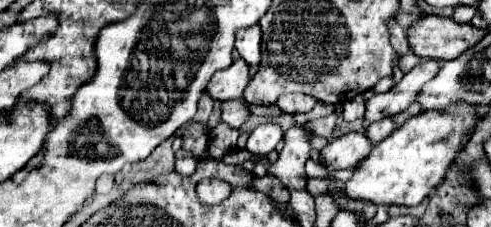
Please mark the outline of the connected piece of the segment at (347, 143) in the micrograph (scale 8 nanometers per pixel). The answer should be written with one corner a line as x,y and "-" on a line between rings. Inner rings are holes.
347,133
333,141
329,141
319,151
319,161
327,169
349,169
363,161
373,149
373,143
365,137
365,133

